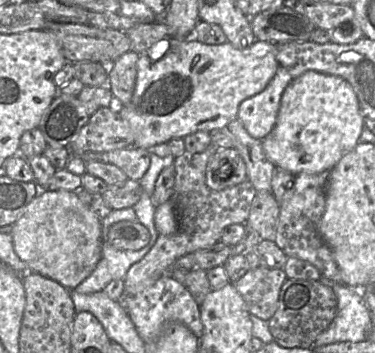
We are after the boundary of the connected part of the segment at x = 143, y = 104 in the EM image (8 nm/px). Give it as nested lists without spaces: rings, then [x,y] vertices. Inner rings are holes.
[[[187,38],[172,47],[158,60],[149,55],[140,55],[137,61],[137,76],[130,105],[120,109],[120,115],[128,120],[134,134],[134,148],[150,149],[171,139],[184,138],[197,131],[213,131],[227,127],[238,116],[239,105],[266,88],[275,75],[279,63],[276,45],[257,40],[251,46],[238,49],[231,43],[208,45]]]

